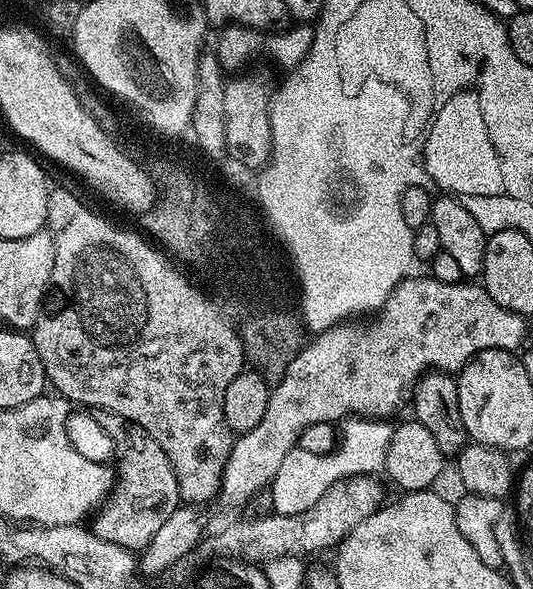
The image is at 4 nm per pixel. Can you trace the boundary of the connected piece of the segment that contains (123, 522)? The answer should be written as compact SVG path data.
M99 411L97 416L99 426L104 431L111 432L115 442L118 443L118 464L116 463L114 490L93 517L95 520L94 524L92 523L92 530L101 540L116 542L116 546L138 554L143 548L149 546L152 538L156 538L156 530L160 530L160 526L164 526L164 522L168 522L168 518L180 507L176 474L172 470L172 462L168 462L168 454L164 454L160 442L156 442L156 438L148 434L148 430L138 428L136 422L124 416L117 416L115 412Z

